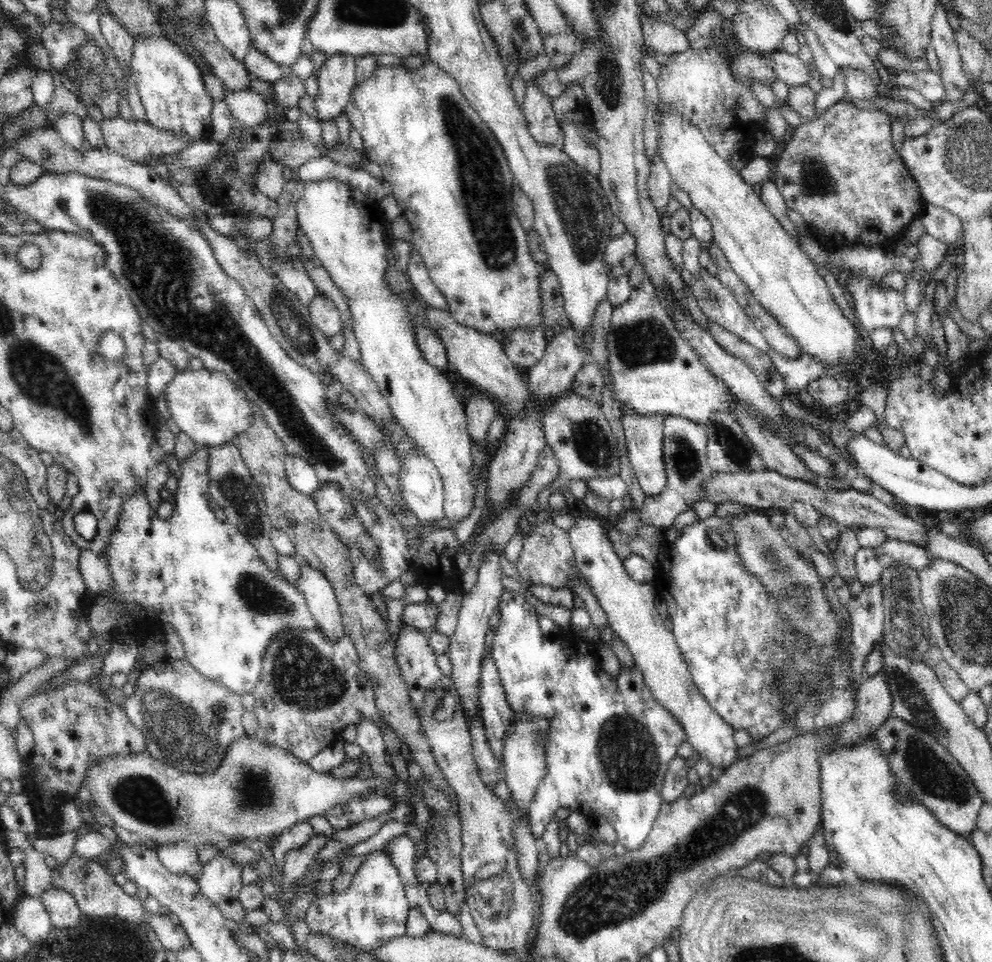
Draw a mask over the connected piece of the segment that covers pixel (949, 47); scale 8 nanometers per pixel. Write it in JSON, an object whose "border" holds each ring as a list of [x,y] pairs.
{"border":[[[939,1],[933,18],[931,46],[940,61],[940,73],[944,81],[944,89],[946,89],[945,100],[957,103],[971,81],[963,72],[962,58],[955,42],[956,31],[950,27],[948,17],[945,7]]]}

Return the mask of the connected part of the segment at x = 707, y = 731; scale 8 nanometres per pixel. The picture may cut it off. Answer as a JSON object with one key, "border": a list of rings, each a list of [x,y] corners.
{"border":[[[574,510],[574,518],[578,526],[568,532],[568,537],[583,580],[590,585],[596,601],[600,600],[600,606],[606,612],[615,636],[630,649],[651,696],[678,722],[687,738],[686,742],[696,752],[696,758],[702,756],[713,766],[721,766],[724,770],[730,768],[740,760],[739,748],[733,738],[735,730],[714,712],[695,688],[682,651],[655,608],[658,592],[654,584],[640,584],[626,572],[623,559],[614,552],[599,516],[594,516],[593,512]]]}

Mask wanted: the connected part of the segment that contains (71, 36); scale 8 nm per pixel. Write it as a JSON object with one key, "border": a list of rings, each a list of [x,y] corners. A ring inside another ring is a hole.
{"border":[[[52,20],[45,26],[40,42],[47,47],[52,68],[62,72],[70,62],[69,56],[88,43],[88,33],[72,21],[59,24]]]}

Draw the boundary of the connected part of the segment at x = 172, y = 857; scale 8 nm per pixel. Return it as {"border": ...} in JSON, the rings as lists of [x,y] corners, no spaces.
{"border":[[[188,844],[160,845],[154,848],[166,870],[174,874],[187,874],[198,878],[202,874],[202,862],[198,859],[198,849]]]}

